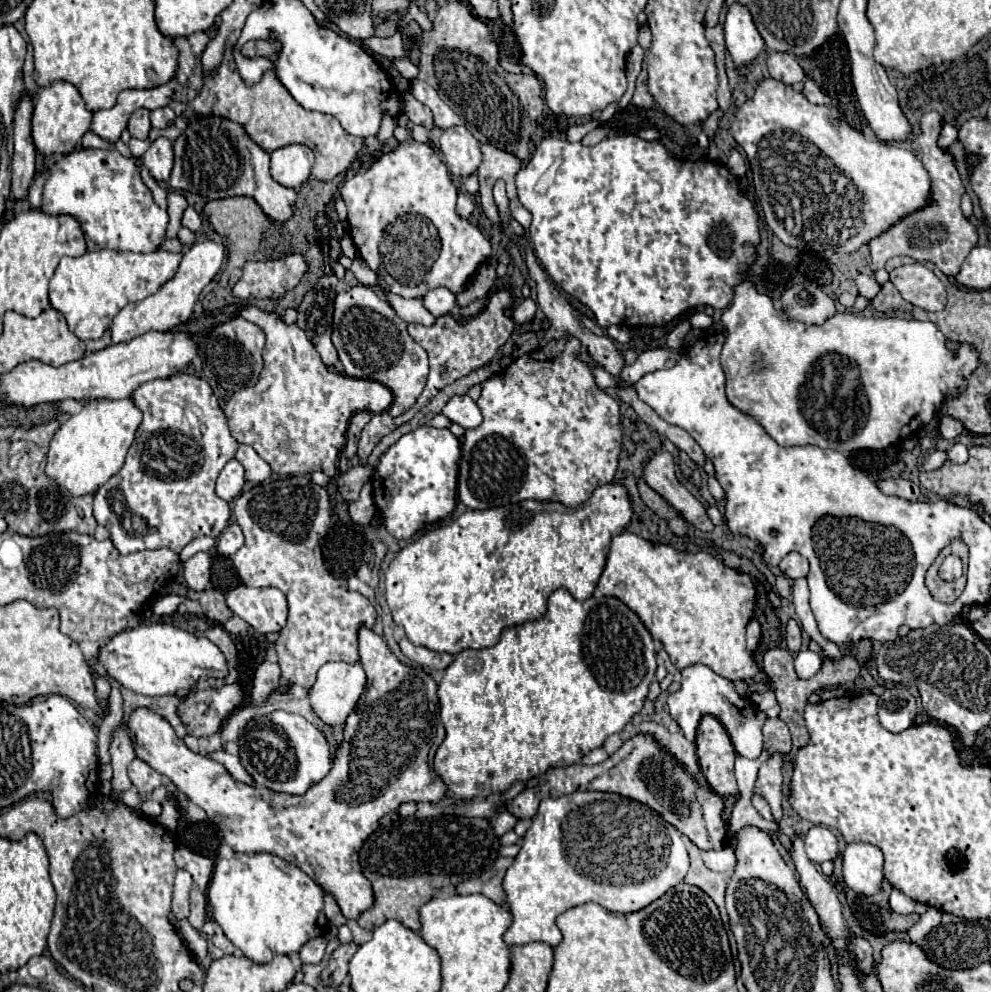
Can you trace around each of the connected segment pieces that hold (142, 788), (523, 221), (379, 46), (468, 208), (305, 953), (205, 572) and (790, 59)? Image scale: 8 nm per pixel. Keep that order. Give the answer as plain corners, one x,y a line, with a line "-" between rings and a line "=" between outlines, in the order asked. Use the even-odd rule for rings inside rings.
134,759
128,767
128,777
132,781
132,785
138,789
138,793
142,795
150,795
156,787
160,787
162,777
160,773
156,773
148,763
144,763
142,759
=
510,201
510,207
508,207
508,209
510,209
512,217
514,217
524,229
530,227
530,219
532,219
532,217
530,217
530,213
520,205
520,201
=
400,33
392,35
392,37
386,37
386,39
380,39
380,37
370,37
370,39
364,39
364,45
378,53
378,55
384,55
388,59
404,59
406,57
406,51
402,47
402,37
=
460,193
458,195
458,205
456,205
456,213
460,217
470,217
470,213
474,211
474,201
468,193
=
318,937
318,939
310,939
310,943
306,943
300,949
300,959
304,963
320,963
324,957
324,949
326,949
326,939
=
196,553
188,561
182,563
184,567
184,579
190,589
202,591
210,583
210,555
208,553
=
772,53
766,63
768,63
770,77
776,81
782,81
786,85
800,83
806,77
802,67
798,65
794,53

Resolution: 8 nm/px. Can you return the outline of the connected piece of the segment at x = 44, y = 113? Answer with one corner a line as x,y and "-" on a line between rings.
56,81
50,87
40,89
32,115
32,139
36,149
42,155
66,155
78,151
82,147
82,135
90,129
90,119
92,113
86,111
82,97
72,83

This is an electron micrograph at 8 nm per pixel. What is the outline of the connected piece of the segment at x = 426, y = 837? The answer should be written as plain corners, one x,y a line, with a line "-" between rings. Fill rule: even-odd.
400,817
396,821
382,819
380,827
366,839
360,849
360,867
372,883
374,905
358,917
364,929
376,929
388,919
400,921
412,931
420,931
418,911
438,889
458,885
478,877
498,857
498,837
486,819
468,817

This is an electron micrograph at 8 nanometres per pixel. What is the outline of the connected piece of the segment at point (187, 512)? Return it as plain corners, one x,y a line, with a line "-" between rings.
178,373
166,379
148,381
134,391
134,403
144,411
140,433
130,447
122,469
94,493
94,517
110,531
112,543
122,555
160,547
168,547
180,555
192,539
202,535
216,539
228,527
230,507
216,497
214,483
222,467
234,459
238,443
228,431
226,417
210,385
200,377

